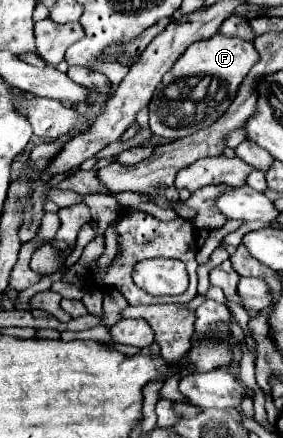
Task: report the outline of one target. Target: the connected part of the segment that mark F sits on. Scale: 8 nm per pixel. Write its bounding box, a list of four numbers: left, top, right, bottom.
[149,34,259,140]

